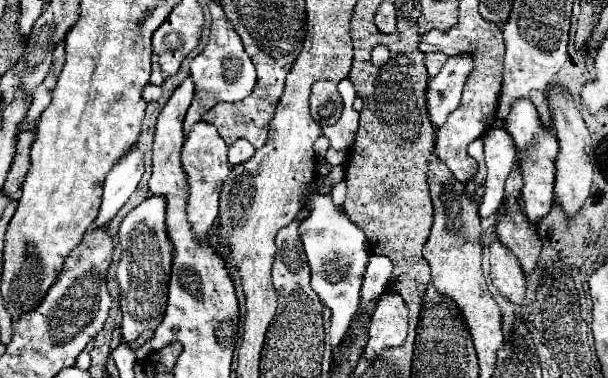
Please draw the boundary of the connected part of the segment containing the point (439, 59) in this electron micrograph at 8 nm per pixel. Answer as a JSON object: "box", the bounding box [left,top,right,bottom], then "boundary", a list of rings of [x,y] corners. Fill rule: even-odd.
{"box":[424,52,448,76],"boundary":[[[430,52],[430,54],[426,54],[424,64],[426,64],[426,68],[428,68],[428,76],[436,76],[436,74],[440,72],[440,68],[444,66],[446,58],[448,58],[448,56],[442,54],[442,52]]]}

